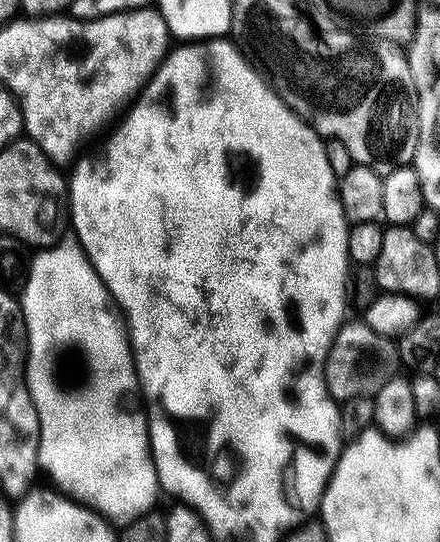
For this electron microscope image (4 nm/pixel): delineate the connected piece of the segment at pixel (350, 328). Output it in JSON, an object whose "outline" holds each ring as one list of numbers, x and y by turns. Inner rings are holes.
{"outline":[[346,321,338,330,335,340,331,344,329,354,325,358,325,388,333,397,334,402,344,404,350,402,352,398,367,398,375,396,383,388,383,384,394,377,393,362,395,366,395,346,390,339,382,334,375,333,364,321]]}

